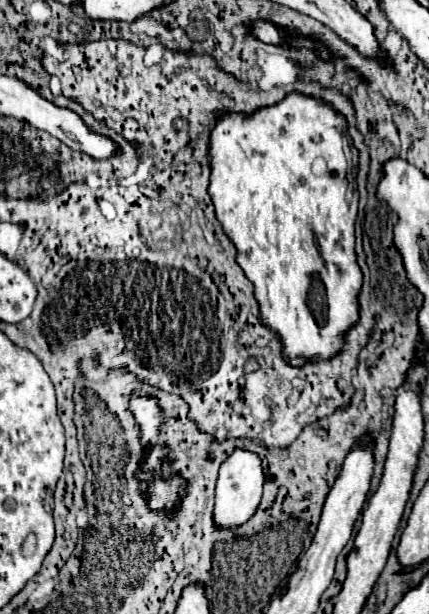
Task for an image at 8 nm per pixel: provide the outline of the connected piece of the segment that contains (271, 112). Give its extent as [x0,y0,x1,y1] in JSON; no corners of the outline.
[207,93,363,367]

